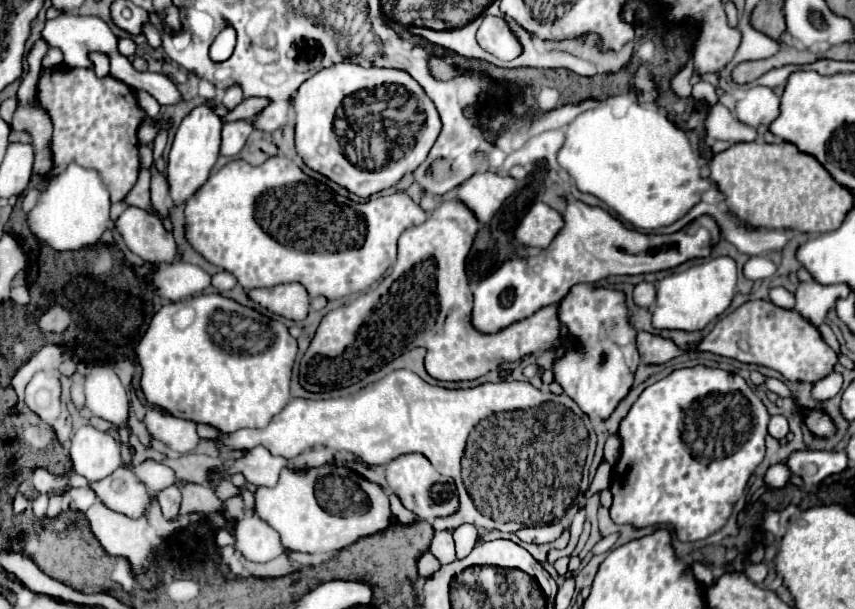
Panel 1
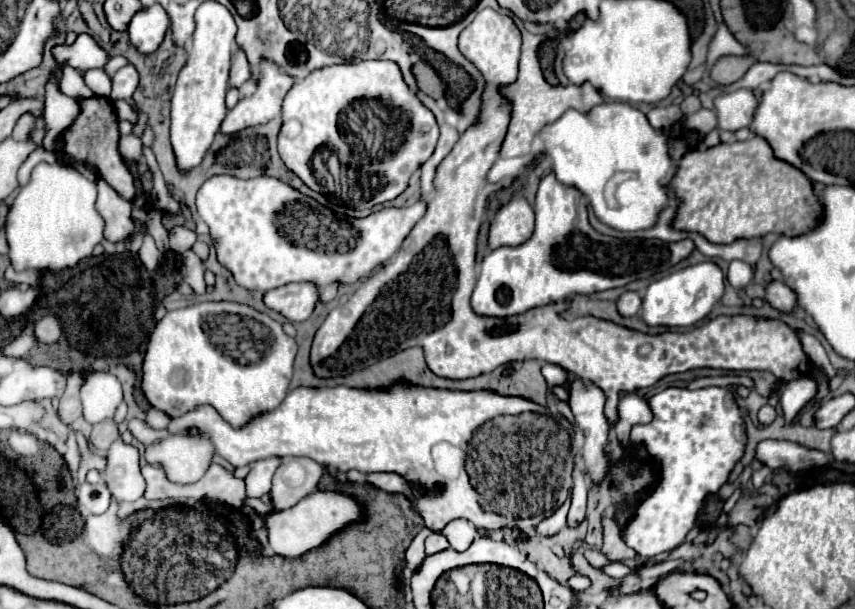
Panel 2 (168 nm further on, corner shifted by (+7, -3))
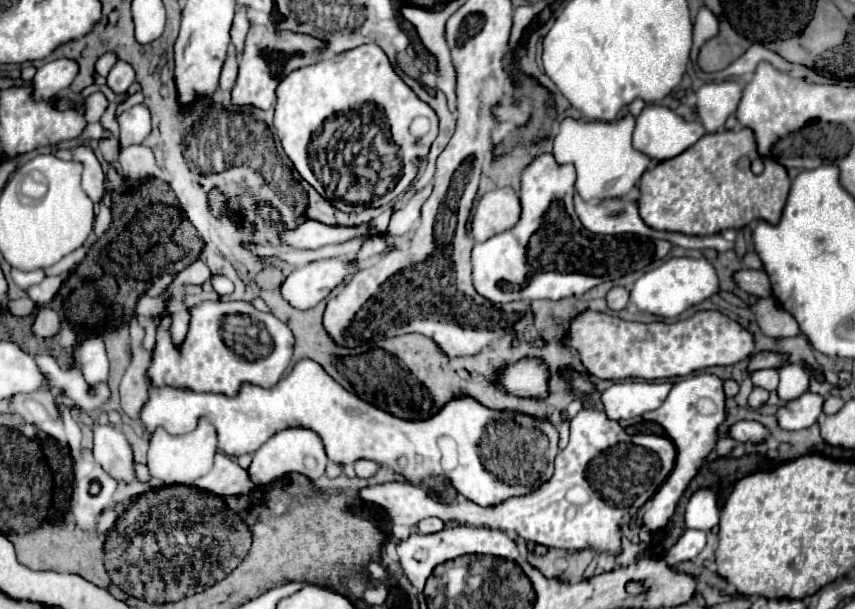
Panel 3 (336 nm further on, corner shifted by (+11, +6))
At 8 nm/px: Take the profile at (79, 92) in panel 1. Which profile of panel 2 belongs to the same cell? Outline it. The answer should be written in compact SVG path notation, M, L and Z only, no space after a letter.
M92 97L92 99L82 99L80 109L82 111L80 111L78 119L64 133L66 157L72 157L74 161L80 161L80 163L94 165L96 171L102 175L102 179L106 179L116 189L118 195L122 195L124 199L130 201L134 197L134 181L118 153L120 135L118 135L118 117L116 117L114 105L104 97Z

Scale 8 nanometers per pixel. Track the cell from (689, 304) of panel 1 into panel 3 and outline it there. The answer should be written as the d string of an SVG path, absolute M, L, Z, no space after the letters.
M670 258L662 266L646 272L632 288L630 302L636 304L640 310L650 312L654 316L662 318L676 318L684 310L688 310L694 304L700 304L702 300L716 294L718 288L718 276L714 266L706 258Z

